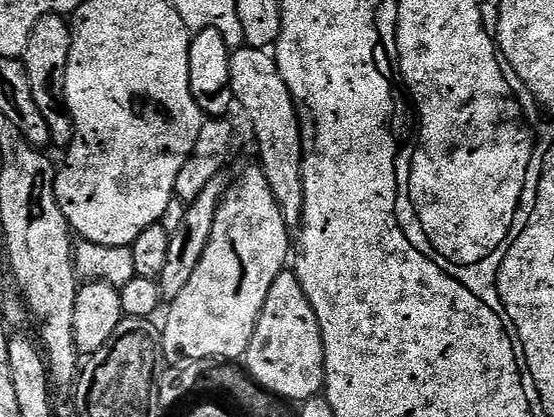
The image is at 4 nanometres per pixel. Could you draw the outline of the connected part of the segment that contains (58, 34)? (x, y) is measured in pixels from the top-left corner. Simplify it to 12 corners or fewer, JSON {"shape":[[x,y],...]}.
{"shape":[[45,16],[26,47],[32,98],[50,144],[74,136],[66,110],[72,24]]}

